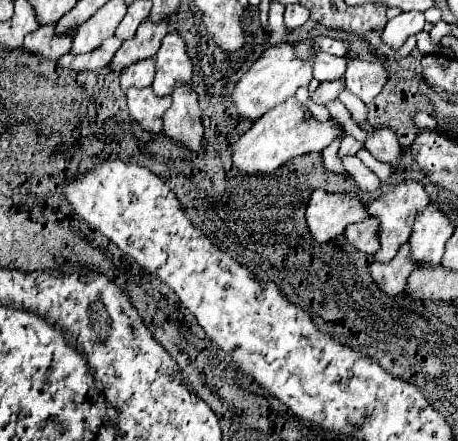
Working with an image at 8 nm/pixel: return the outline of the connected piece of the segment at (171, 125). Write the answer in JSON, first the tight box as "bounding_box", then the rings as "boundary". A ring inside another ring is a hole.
{"bounding_box":[164,81,202,151],"boundary":[[[178,81],[172,93],[172,107],[164,113],[164,133],[186,145],[190,151],[198,151],[202,147],[202,111],[198,107],[198,93],[192,87],[186,87]]]}

